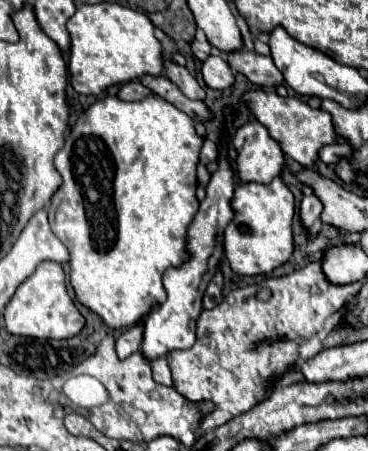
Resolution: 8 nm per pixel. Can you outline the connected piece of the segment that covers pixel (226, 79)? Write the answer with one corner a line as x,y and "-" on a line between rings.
209,56
201,66
201,74
203,74
205,84
215,90
229,88
235,80
229,64
221,56

